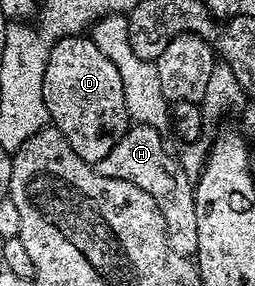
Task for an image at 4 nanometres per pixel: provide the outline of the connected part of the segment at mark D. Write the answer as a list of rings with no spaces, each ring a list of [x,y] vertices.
[[[86,34],[54,41],[42,79],[42,97],[50,115],[49,123],[68,138],[68,146],[89,164],[94,165],[104,158],[104,154],[124,138],[132,124],[124,102],[124,82],[120,82],[120,73]]]

